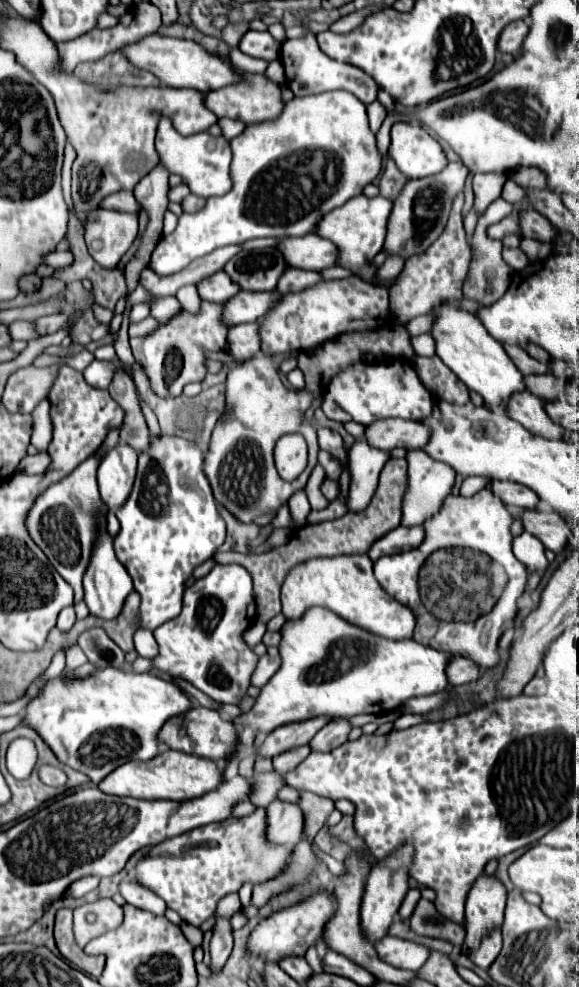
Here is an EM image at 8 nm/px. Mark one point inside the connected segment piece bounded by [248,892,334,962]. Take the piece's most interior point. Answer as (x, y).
(289, 932)

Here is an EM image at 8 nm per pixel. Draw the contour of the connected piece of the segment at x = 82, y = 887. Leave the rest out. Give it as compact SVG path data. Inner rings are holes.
M86 876L86 878L80 878L76 882L72 882L68 886L68 898L82 898L86 896L88 892L96 890L100 884L100 878L98 876Z

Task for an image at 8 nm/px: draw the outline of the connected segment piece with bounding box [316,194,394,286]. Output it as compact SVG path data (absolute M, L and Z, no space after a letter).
M360 194L348 200L344 206L340 206L336 210L330 210L330 214L326 214L318 222L316 234L320 234L320 238L328 238L330 242L336 244L336 248L338 248L338 264L342 268L354 272L358 278L362 278L368 284L392 286L394 280L376 280L376 274L374 274L374 268L372 268L374 256L384 246L386 222L388 222L390 210L392 210L392 200L388 200L384 196L368 198Z

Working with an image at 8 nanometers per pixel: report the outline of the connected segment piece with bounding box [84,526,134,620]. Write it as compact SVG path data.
M100 526L100 534L98 534L98 540L96 540L96 546L94 546L94 554L90 558L90 566L84 574L84 592L86 592L84 602L90 608L90 614L96 614L102 620L118 618L118 614L122 612L124 600L132 590L134 590L132 578L128 578L128 572L124 570L124 566L116 558L114 548L112 548L112 538Z

